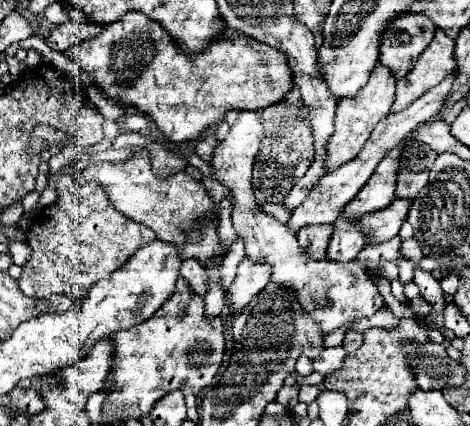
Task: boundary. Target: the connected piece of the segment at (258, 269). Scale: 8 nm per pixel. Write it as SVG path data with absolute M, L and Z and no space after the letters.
M243 258L241 264L237 266L237 278L225 290L225 298L229 300L231 314L241 312L251 302L251 298L269 284L269 278L271 278L269 266Z

